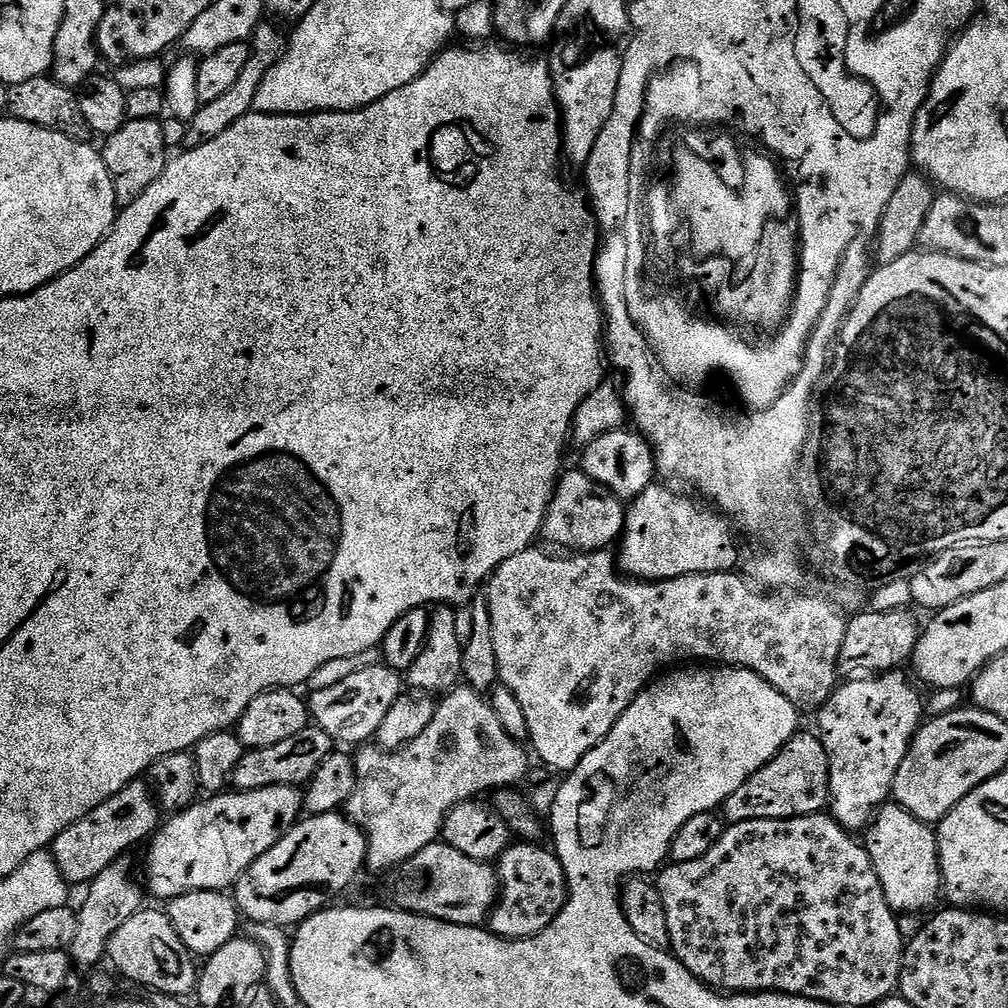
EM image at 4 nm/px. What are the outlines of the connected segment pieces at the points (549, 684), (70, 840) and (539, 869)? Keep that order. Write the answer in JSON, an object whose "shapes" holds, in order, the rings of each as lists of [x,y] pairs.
{"shapes":[[[[533,546],[524,552],[514,554],[514,558],[502,562],[502,566],[494,573],[495,579],[498,578],[502,583],[508,584],[508,588],[500,584],[497,588],[487,589],[486,595],[490,606],[490,618],[494,626],[494,654],[498,654],[499,683],[509,688],[514,698],[518,698],[518,703],[522,705],[522,714],[526,714],[528,740],[533,750],[540,755],[541,762],[557,768],[560,774],[571,772],[587,752],[594,750],[594,746],[604,741],[606,734],[610,734],[610,730],[618,722],[624,710],[636,701],[637,696],[648,687],[657,673],[669,666],[680,666],[685,662],[707,662],[712,666],[748,668],[766,682],[770,682],[770,686],[774,686],[774,690],[781,692],[797,710],[823,708],[838,687],[842,638],[846,638],[849,617],[843,616],[839,606],[831,604],[824,596],[803,596],[803,591],[800,590],[761,591],[759,587],[749,583],[743,575],[736,576],[735,571],[679,576],[673,580],[634,580],[622,578],[617,557],[608,550],[556,555],[560,556],[551,556],[550,553],[543,552],[539,546]]],[[[133,782],[102,802],[102,806],[90,810],[86,818],[66,826],[66,830],[52,841],[50,851],[69,885],[87,886],[94,877],[102,874],[102,870],[106,870],[106,866],[121,859],[127,848],[143,845],[161,827],[160,816],[162,809],[151,787],[144,782]]],[[[516,842],[500,855],[498,861],[498,875],[500,878],[500,894],[496,905],[492,907],[492,915],[488,917],[486,924],[493,936],[500,936],[503,940],[525,940],[531,936],[537,936],[558,914],[564,909],[566,899],[566,881],[562,862],[556,857],[555,851],[539,848],[536,842]]]]}

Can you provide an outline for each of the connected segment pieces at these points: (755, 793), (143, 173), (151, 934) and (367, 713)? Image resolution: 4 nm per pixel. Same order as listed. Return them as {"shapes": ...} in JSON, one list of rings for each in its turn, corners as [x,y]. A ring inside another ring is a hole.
{"shapes":[[[[797,731],[782,746],[782,750],[762,770],[742,782],[722,805],[722,815],[728,824],[751,820],[789,820],[799,816],[814,816],[829,807],[830,762],[815,731]]],[[[127,119],[120,129],[103,141],[103,144],[102,155],[106,162],[106,170],[110,170],[116,202],[121,209],[142,198],[142,194],[146,194],[146,190],[150,190],[150,186],[154,186],[154,182],[162,178],[170,159],[170,149],[164,141],[159,119]]],[[[142,910],[125,922],[108,940],[107,959],[128,980],[153,988],[153,993],[162,996],[184,998],[195,989],[198,979],[198,964],[188,947],[178,938],[178,930],[170,922],[167,911],[148,912]]],[[[378,663],[350,674],[350,678],[342,678],[342,682],[334,686],[326,686],[326,690],[312,692],[310,716],[315,727],[326,730],[337,745],[364,746],[375,737],[376,731],[382,726],[382,718],[386,718],[390,706],[394,706],[394,702],[401,694],[401,673]]]]}

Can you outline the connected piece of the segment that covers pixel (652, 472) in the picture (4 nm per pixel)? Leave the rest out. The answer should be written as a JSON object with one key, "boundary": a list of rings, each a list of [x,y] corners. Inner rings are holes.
{"boundary":[[[627,427],[615,428],[612,432],[602,434],[598,438],[594,438],[594,442],[583,445],[580,456],[579,471],[585,472],[590,478],[594,478],[594,482],[598,482],[602,486],[609,488],[611,492],[617,496],[619,500],[631,502],[638,494],[642,494],[642,490],[646,490],[646,486],[654,483],[658,476],[656,467],[656,453],[651,444],[639,431],[631,430],[628,432]]]}

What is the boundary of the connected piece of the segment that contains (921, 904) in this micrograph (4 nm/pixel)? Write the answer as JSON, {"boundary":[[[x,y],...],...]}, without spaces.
{"boundary":[[[889,802],[876,813],[866,829],[866,847],[870,854],[870,862],[874,862],[874,870],[878,874],[878,882],[882,882],[882,890],[886,894],[886,902],[897,914],[921,914],[937,907],[936,899],[942,896],[942,877],[940,875],[940,845],[933,825],[924,824],[914,814],[910,814],[901,804]]]}

